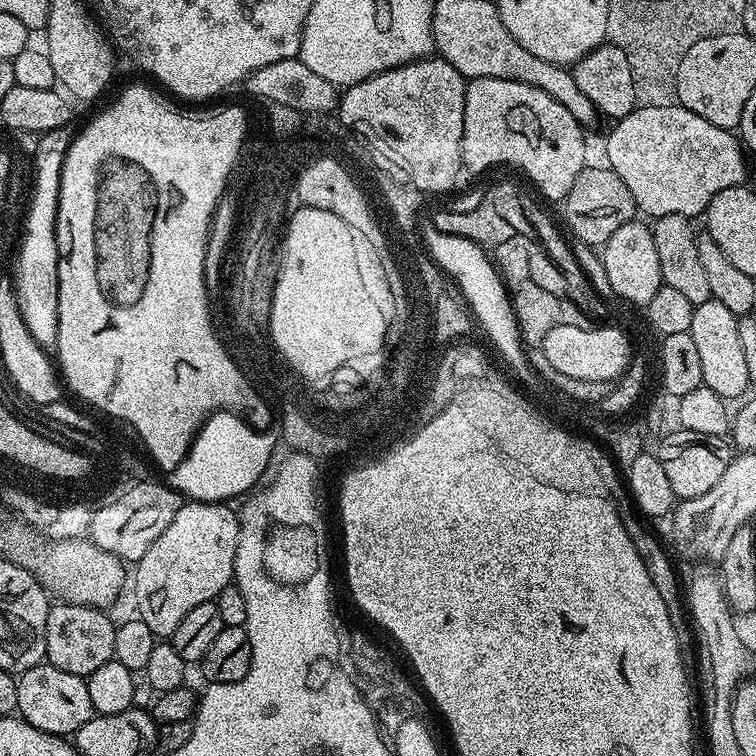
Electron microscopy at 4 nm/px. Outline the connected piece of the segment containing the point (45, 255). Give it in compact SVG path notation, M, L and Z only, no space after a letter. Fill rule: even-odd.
M71 127L50 130L36 144L36 189L26 213L26 227L18 244L18 259L14 264L14 285L22 321L34 341L45 350L56 347L58 338L58 262L56 257L56 203L60 197L60 175L66 154L74 139Z

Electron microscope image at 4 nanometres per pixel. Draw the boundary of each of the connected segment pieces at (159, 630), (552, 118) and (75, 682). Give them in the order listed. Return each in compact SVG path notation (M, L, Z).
M186 502L150 550L135 561L135 615L156 637L172 637L194 606L213 603L216 595L233 583L240 518L237 509L228 506L224 502Z
M478 78L477 80L468 80L467 86L466 110L464 111L464 125L462 126L462 150L460 151L463 167L467 171L469 168L472 172L484 172L491 164L513 164L516 168L524 168L525 174L536 183L537 190L546 199L563 202L566 194L570 194L578 174L586 166L587 160L584 159L588 156L588 148L584 145L585 129L576 121L574 114L570 114L570 110L566 110L566 106L562 106L562 102L550 98L550 94L546 94L546 90L538 90L538 86L526 86L526 82L510 82L506 78Z
M47 662L35 664L30 670L19 673L16 681L16 712L20 719L46 734L71 737L94 715L90 690L85 677L66 674Z

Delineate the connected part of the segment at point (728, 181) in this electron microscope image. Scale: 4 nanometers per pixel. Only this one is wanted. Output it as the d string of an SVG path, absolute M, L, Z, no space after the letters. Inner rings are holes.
M679 103L672 106L636 108L612 127L614 128L606 140L607 165L622 178L637 209L645 217L656 219L666 214L682 214L696 218L696 215L703 215L707 211L716 194L745 183L747 155L739 137L727 128L711 125L706 118L686 110Z

